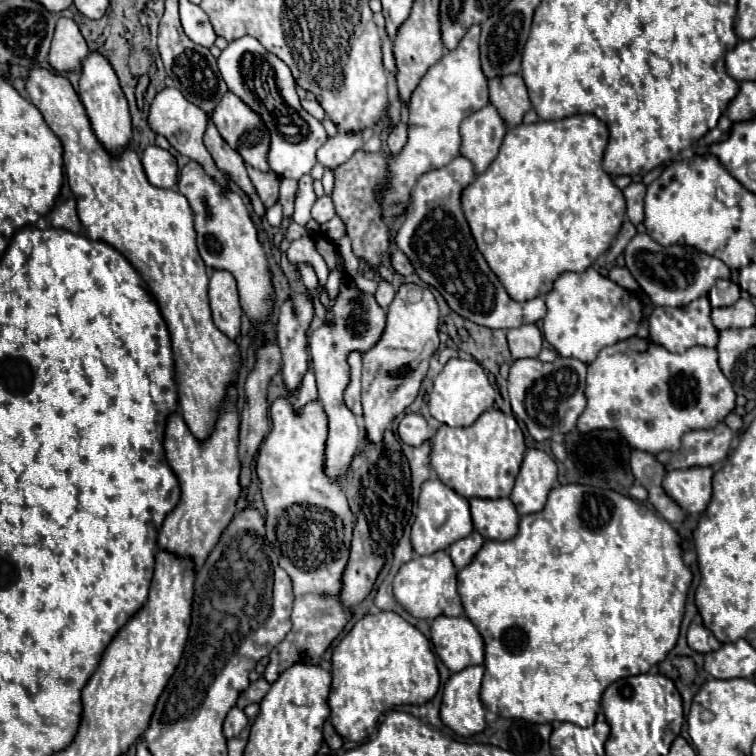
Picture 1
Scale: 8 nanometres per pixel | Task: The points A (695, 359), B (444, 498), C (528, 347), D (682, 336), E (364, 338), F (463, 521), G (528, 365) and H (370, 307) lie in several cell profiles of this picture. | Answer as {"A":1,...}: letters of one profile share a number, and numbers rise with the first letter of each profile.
{"A":1,"B":2,"C":3,"D":4,"E":5,"F":2,"G":6,"H":5}

